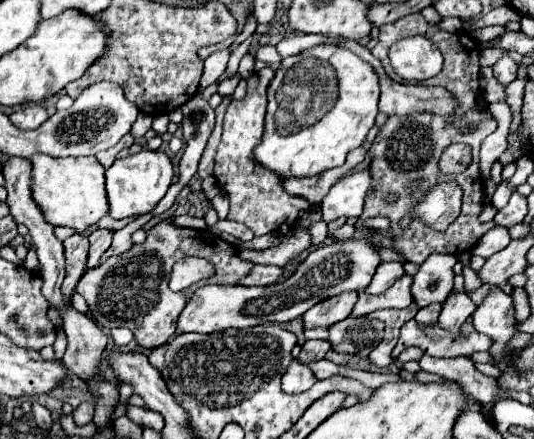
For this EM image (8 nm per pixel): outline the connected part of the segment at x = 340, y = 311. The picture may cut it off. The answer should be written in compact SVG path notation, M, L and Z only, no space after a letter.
M350 291L350 293L340 293L336 297L318 301L302 315L304 327L326 327L350 317L356 299L358 299L358 293Z

